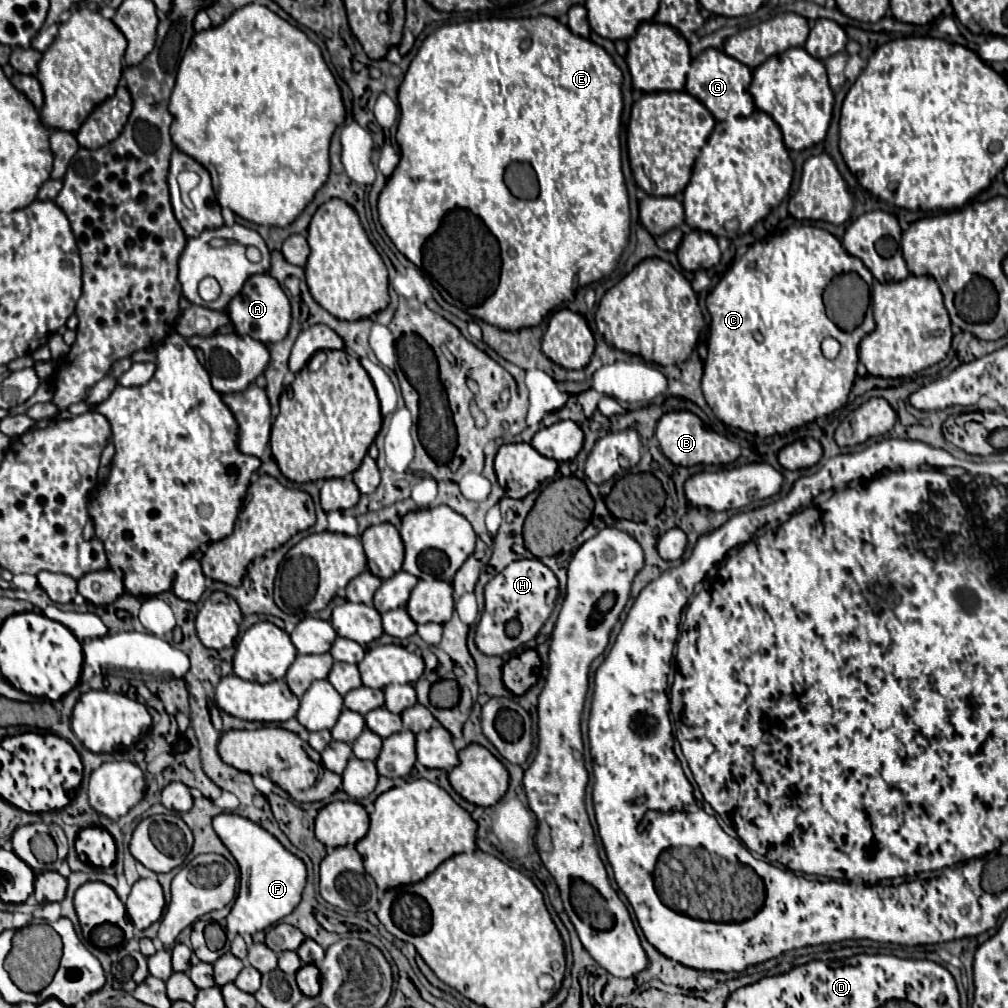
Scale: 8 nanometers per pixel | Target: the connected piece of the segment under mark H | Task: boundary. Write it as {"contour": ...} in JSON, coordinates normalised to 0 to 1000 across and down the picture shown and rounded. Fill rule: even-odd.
{"contour":[[[515,555],[503,561],[481,580],[481,604],[477,608],[471,628],[473,642],[481,650],[501,650],[533,632],[535,624],[547,610],[547,602],[541,598],[541,588],[553,580],[555,576],[551,568],[535,555]],[[507,614],[513,614],[517,618],[517,626],[513,628],[513,632],[505,632],[501,628],[501,622]]]}

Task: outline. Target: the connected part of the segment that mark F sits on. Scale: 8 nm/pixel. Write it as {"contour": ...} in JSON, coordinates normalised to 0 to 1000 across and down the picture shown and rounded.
{"contour":[[[217,807],[211,811],[211,822],[221,838],[229,844],[239,864],[237,886],[225,908],[225,924],[229,928],[251,928],[285,910],[299,894],[299,886],[305,876],[303,856],[285,844],[275,830],[245,811],[233,807]]]}

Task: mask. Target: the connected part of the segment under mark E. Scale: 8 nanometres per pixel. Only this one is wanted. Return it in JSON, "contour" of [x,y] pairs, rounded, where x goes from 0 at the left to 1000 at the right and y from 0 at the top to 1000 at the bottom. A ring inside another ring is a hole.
{"contour":[[[541,15],[533,19],[481,19],[481,21],[439,25],[432,33],[428,33],[420,41],[416,53],[410,57],[400,76],[400,82],[396,86],[398,118],[394,126],[394,144],[396,144],[398,158],[390,174],[384,178],[374,201],[378,225],[392,241],[396,251],[400,251],[410,263],[418,265],[418,245],[424,239],[420,245],[420,269],[428,277],[432,277],[451,297],[451,303],[461,311],[465,311],[467,305],[475,305],[487,293],[477,303],[473,313],[467,314],[503,328],[535,322],[553,303],[561,299],[568,299],[572,287],[582,285],[598,277],[600,273],[604,273],[610,267],[624,237],[624,197],[622,197],[620,178],[616,172],[616,154],[614,154],[614,128],[616,128],[616,108],[618,108],[616,78],[618,78],[616,68],[608,63],[608,59],[598,47],[566,33],[564,27]],[[507,160],[523,160],[529,164],[537,184],[537,193],[531,199],[513,197],[503,188],[499,180],[499,172]]]}

